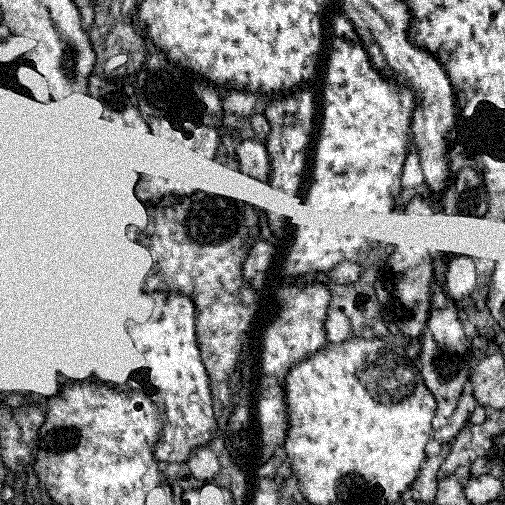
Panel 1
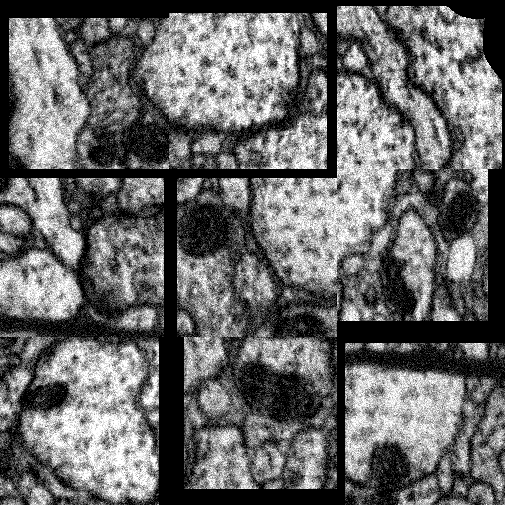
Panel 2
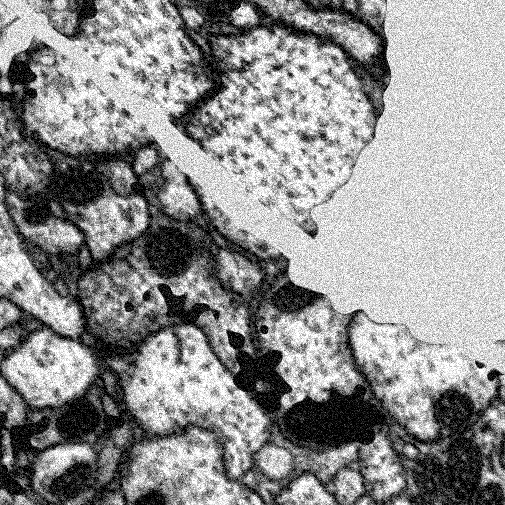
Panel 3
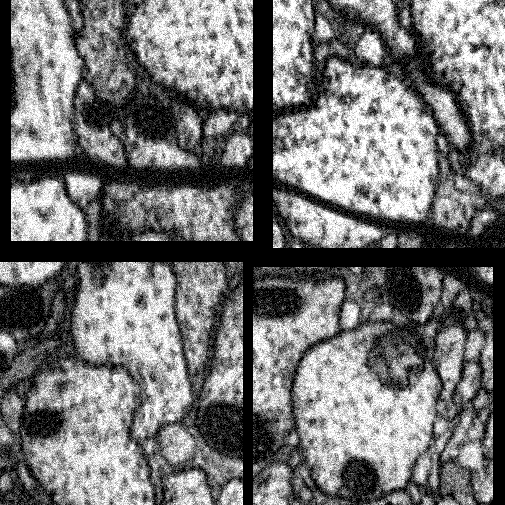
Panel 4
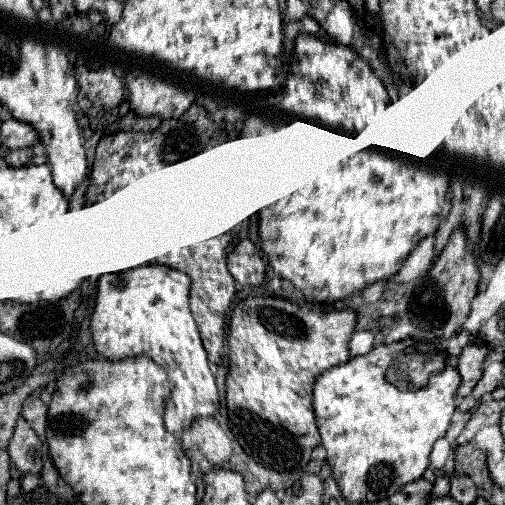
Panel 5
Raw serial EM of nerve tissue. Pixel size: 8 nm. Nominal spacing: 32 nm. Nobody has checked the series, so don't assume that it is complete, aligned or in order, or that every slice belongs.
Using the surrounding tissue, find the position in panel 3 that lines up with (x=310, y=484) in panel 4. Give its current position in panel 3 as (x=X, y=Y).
(x=410, y=439)

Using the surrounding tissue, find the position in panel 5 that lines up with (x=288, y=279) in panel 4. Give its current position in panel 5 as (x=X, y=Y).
(x=295, y=305)

